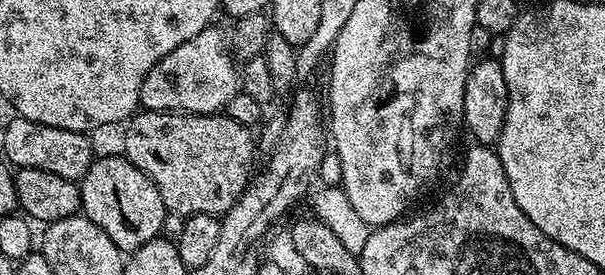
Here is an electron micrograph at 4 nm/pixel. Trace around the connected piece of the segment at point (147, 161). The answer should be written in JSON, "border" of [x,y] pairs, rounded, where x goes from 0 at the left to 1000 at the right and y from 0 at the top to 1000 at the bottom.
{"border":[[[238,400],[220,415],[205,465],[203,571],[241,625],[261,684],[261,713],[268,713],[273,767],[306,785],[369,785],[410,680],[418,476],[379,429],[375,411],[299,415]]]}

